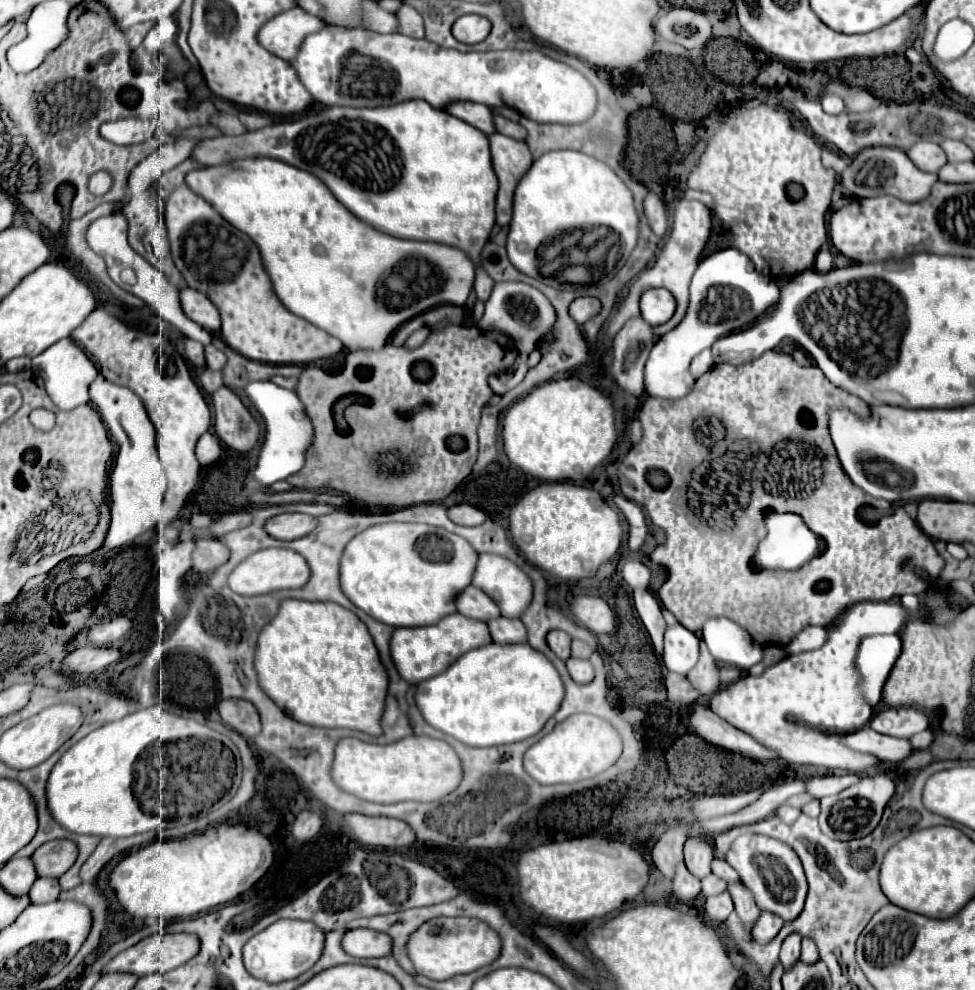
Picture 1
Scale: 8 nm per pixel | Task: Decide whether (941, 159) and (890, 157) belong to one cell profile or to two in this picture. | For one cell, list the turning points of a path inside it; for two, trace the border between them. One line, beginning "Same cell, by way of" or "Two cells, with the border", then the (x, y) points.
Two cells, with the border (906, 152), (911, 162), (919, 170), (938, 174)

